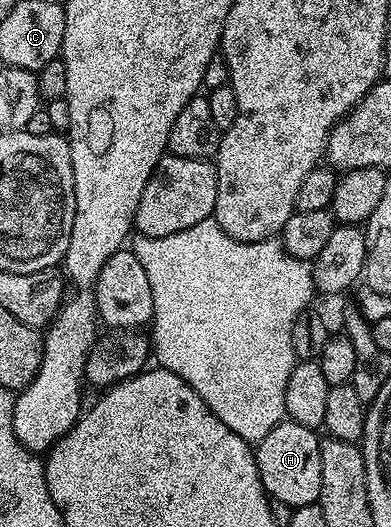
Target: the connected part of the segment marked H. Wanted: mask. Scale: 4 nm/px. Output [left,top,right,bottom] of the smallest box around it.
[253,418,321,508]

